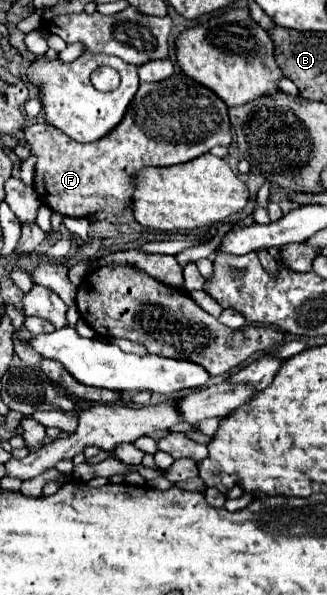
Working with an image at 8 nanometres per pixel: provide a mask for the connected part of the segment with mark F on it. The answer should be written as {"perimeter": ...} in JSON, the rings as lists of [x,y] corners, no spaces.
{"perimeter":[[[174,74],[172,78],[164,82],[146,84],[142,82],[136,98],[132,100],[132,106],[128,106],[128,114],[124,116],[124,122],[108,134],[108,138],[100,138],[100,142],[90,144],[78,144],[70,136],[64,136],[62,130],[50,126],[50,124],[32,124],[24,128],[24,138],[30,150],[36,154],[36,176],[34,176],[34,188],[54,212],[60,212],[64,216],[92,216],[92,214],[122,214],[126,208],[132,206],[134,196],[134,180],[136,172],[148,166],[174,166],[182,164],[184,160],[194,160],[200,154],[210,152],[218,144],[230,144],[230,120],[228,120],[228,108],[226,104],[206,86],[194,82],[192,78],[184,74]]]}

